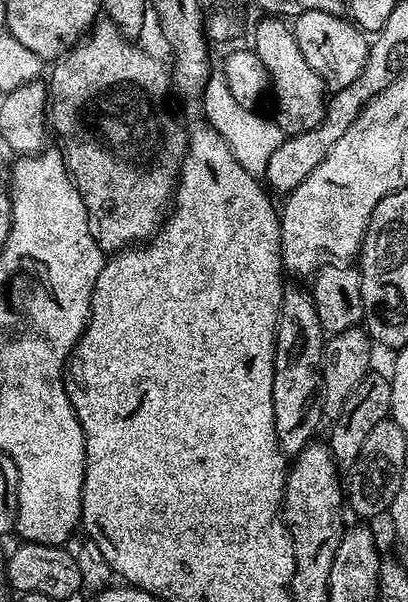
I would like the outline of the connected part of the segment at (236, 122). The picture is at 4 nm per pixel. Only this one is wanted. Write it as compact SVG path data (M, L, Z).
M211 75L206 80L205 89L202 92L200 109L206 112L205 120L216 132L232 147L232 155L236 155L236 163L244 167L253 177L261 178L268 167L268 161L276 152L276 147L284 140L282 128L277 120L261 117L258 111L251 106L236 103L232 99L232 91L228 91L228 85L224 83L220 75Z

